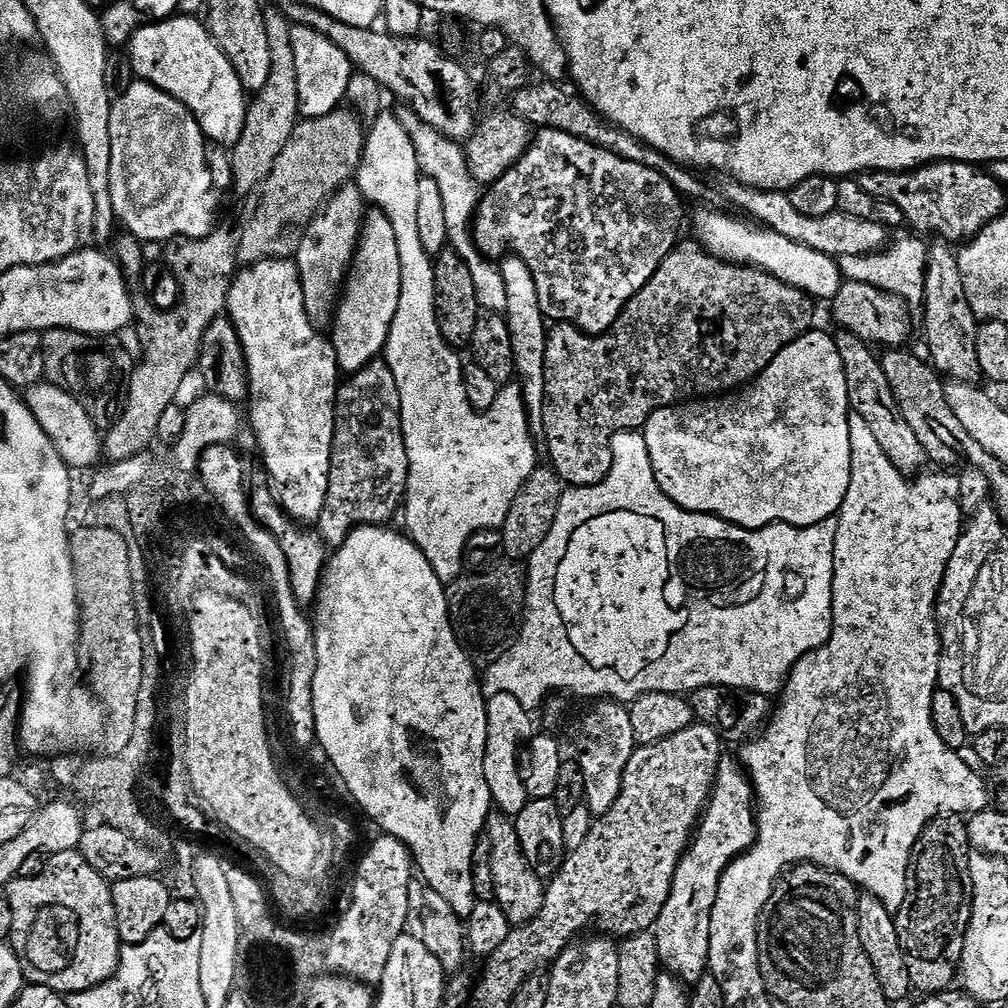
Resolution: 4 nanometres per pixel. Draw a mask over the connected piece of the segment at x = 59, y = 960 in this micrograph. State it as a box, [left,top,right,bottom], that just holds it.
[6,851,122,994]

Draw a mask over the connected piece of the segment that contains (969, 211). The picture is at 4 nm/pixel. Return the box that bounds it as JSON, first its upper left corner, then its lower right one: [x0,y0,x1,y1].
[887,160,1002,242]

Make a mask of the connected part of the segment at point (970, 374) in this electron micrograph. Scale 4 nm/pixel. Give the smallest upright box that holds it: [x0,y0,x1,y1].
[924,242,981,382]

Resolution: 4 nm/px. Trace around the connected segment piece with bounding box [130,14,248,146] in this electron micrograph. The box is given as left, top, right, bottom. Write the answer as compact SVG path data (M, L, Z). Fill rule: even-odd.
M184 15L146 24L132 35L132 68L143 83L152 84L185 104L211 143L213 140L231 146L242 138L248 113L246 91L227 54L212 39L207 27Z

